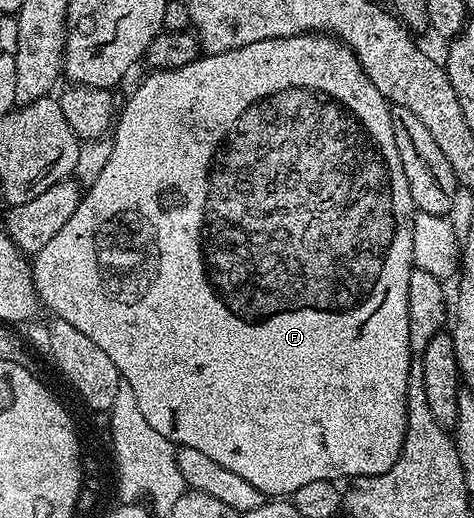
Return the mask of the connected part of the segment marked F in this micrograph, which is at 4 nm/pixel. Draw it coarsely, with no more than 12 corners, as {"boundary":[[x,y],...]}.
{"boundary":[[343,41],[157,69],[34,255],[146,423],[390,471],[414,206]]}

